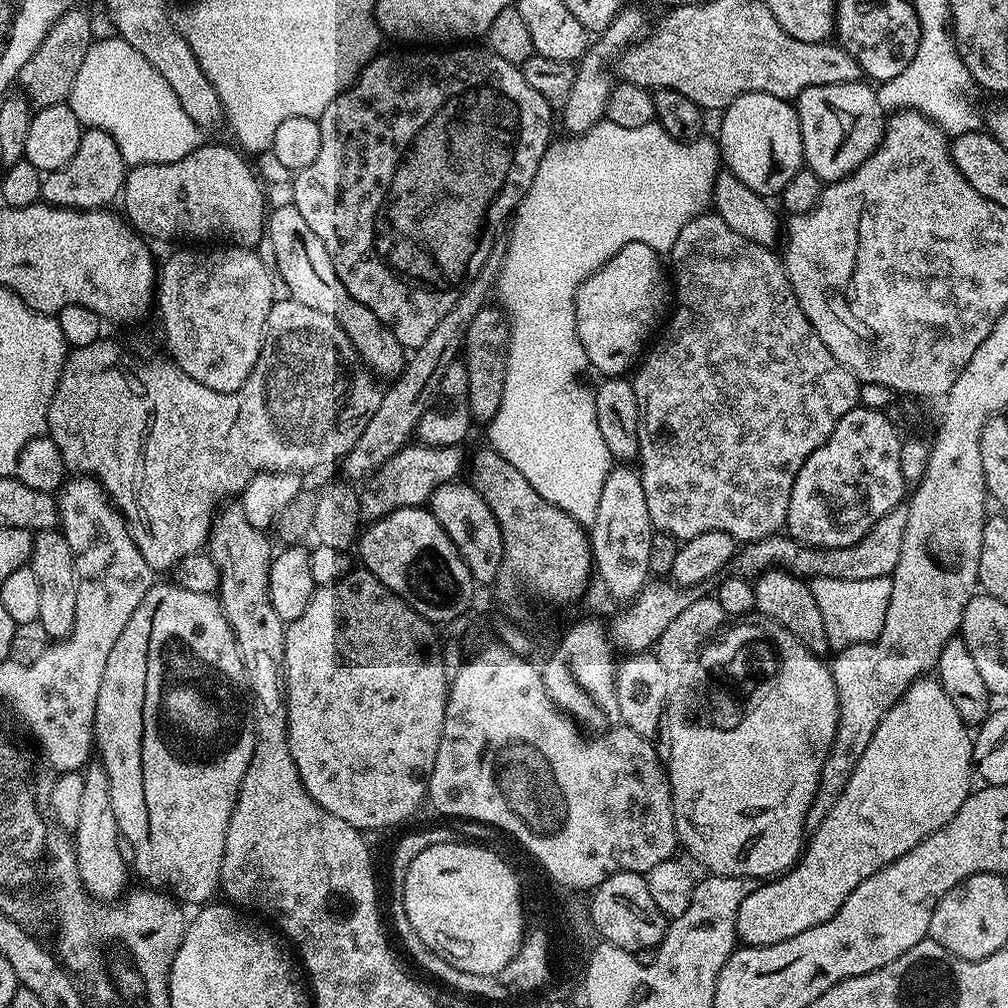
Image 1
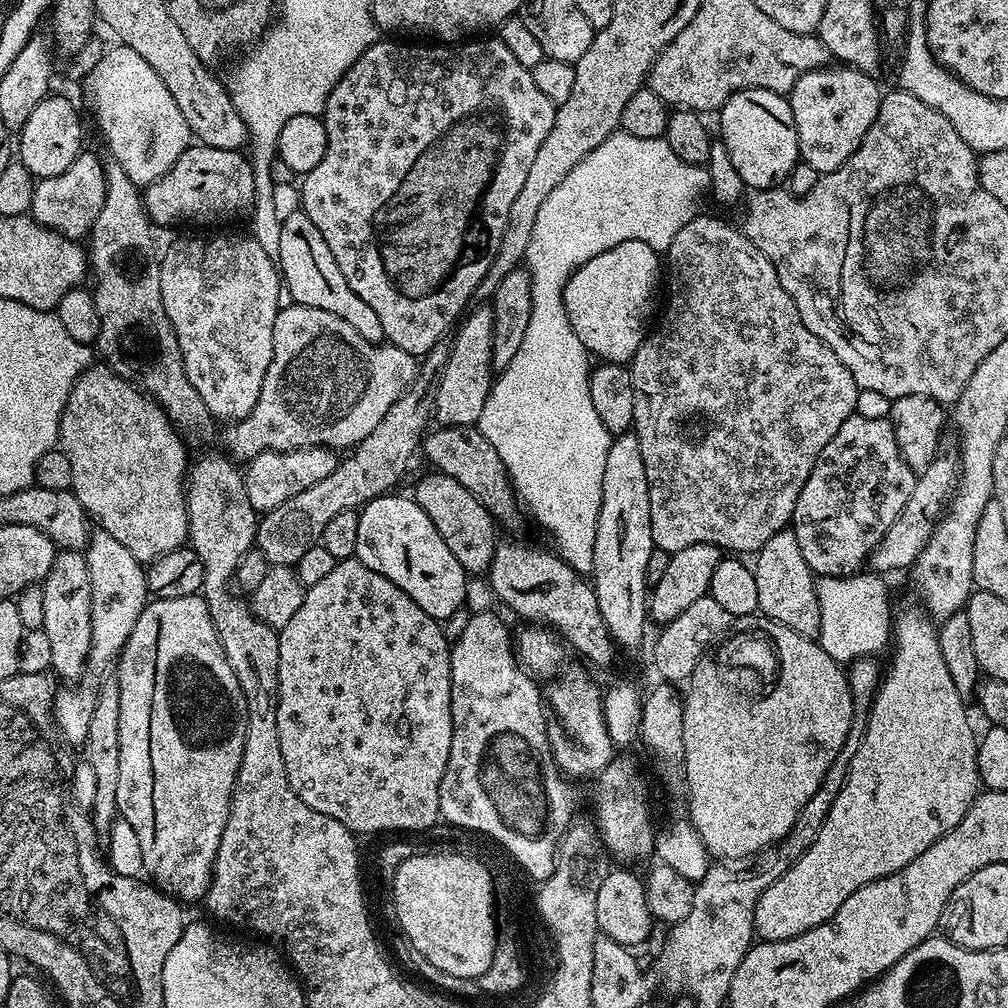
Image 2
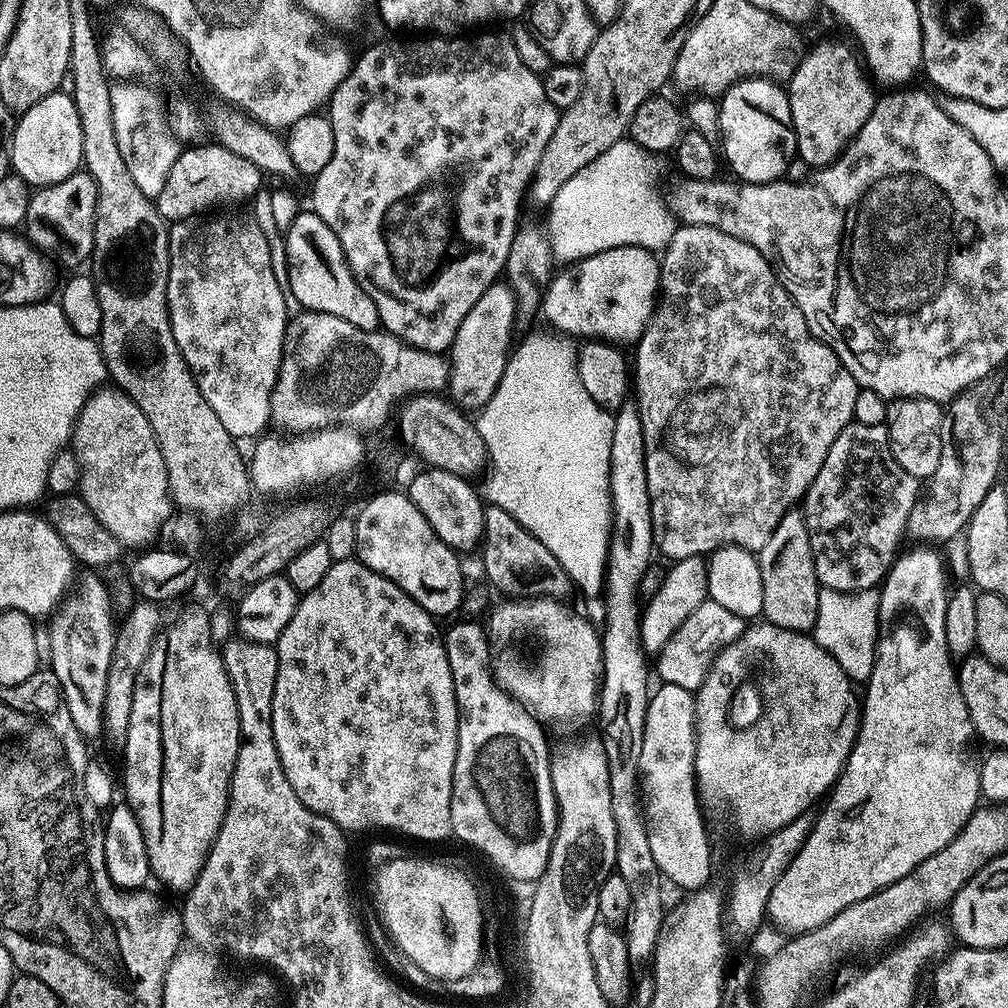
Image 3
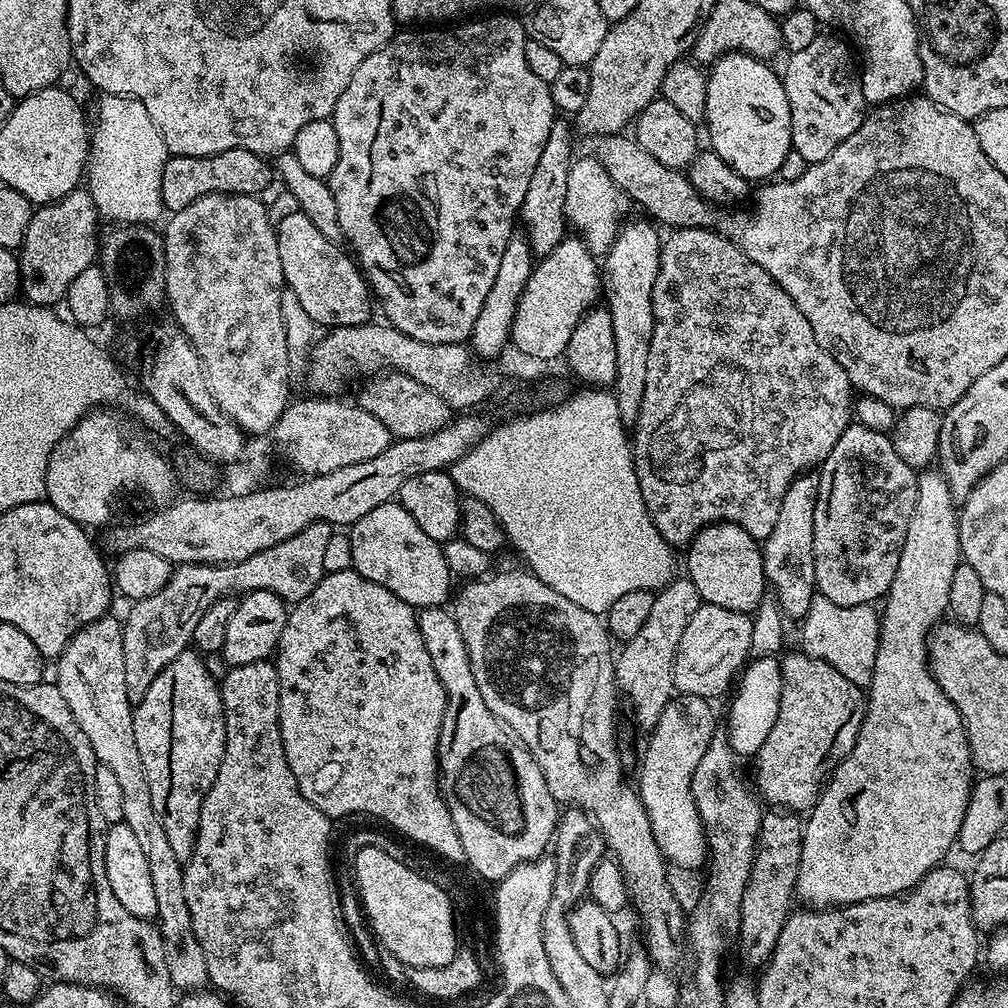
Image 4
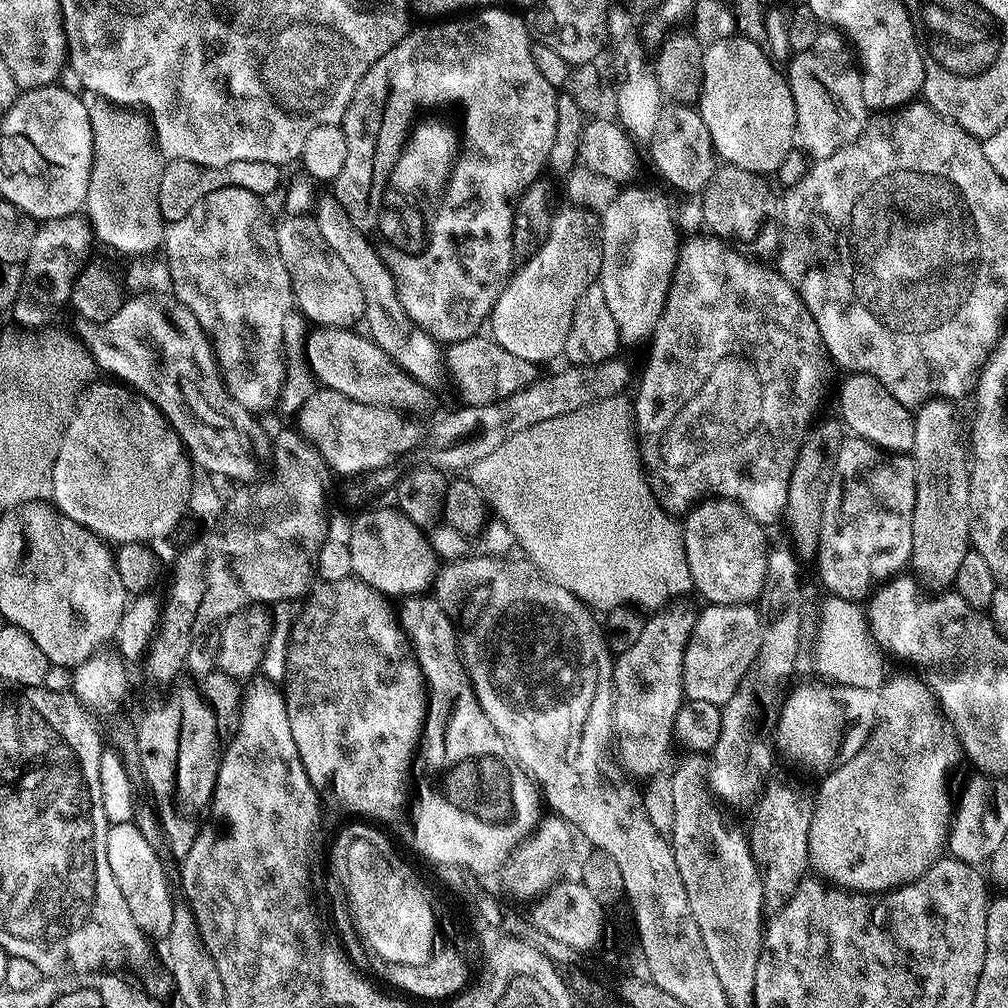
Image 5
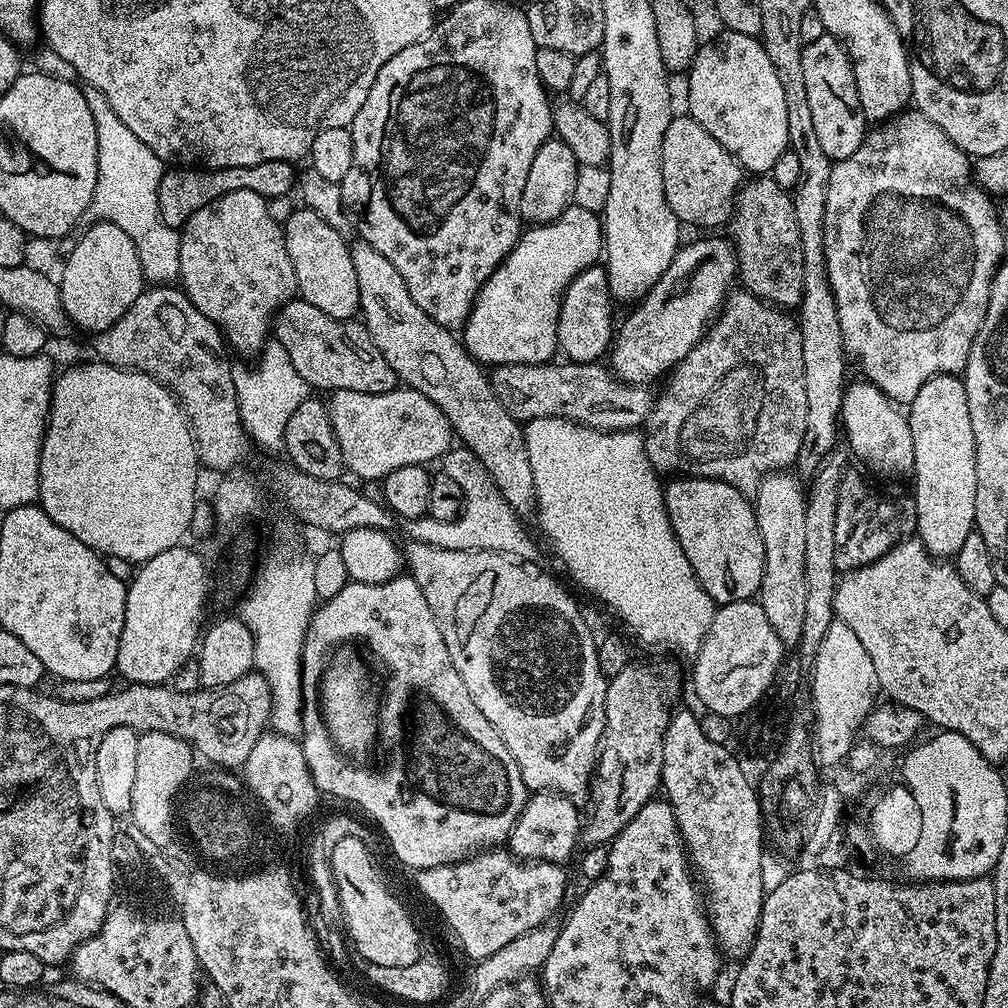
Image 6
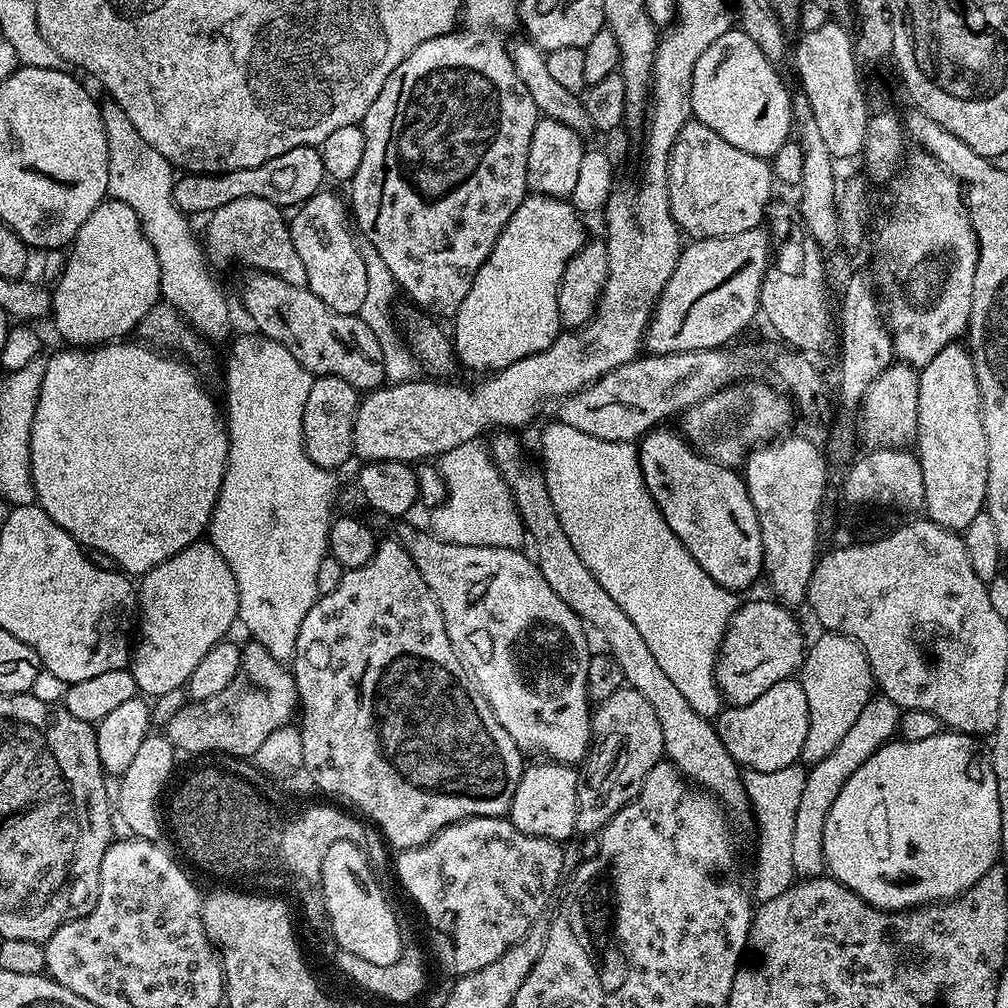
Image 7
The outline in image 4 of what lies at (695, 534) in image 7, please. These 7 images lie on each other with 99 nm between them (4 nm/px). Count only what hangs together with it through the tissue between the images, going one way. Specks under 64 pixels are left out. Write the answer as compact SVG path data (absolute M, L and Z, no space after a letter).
M732 523L706 525L687 545L687 579L698 586L701 601L726 610L755 613L766 596L764 553L761 545L742 526Z

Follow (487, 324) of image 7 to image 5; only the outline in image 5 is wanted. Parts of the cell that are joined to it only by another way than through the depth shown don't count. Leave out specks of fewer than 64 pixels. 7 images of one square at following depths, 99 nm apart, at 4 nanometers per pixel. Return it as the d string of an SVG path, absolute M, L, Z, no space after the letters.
M567 206L552 217L550 234L540 247L523 261L524 264L515 269L509 276L504 289L492 307L490 328L491 339L495 340L502 350L510 350L510 354L518 354L518 358L526 358L531 364L543 365L543 360L563 357L566 346L566 333L570 328L570 318L574 314L574 306L578 298L591 284L597 283L600 274L600 246L597 233L588 225L589 213L579 206Z

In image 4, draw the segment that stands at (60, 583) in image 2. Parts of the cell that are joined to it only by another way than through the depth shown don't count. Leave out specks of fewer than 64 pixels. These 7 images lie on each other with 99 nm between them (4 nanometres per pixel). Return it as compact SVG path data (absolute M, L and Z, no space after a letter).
M105 614L78 630L64 647L64 653L58 657L58 663L55 665L55 685L59 688L62 698L66 698L66 706L70 706L74 722L78 722L82 734L86 734L86 742L90 742L94 750L96 763L113 772L118 786L122 789L123 822L133 830L139 846L146 854L147 865L150 866L151 885L154 886L157 902L155 919L158 921L172 985L177 990L192 990L209 983L206 954L202 954L202 946L198 946L194 922L190 922L190 906L186 906L184 864L178 854L170 850L166 830L162 830L162 822L150 798L150 786L146 782L142 754L138 754L138 742L134 742L134 706L126 694L123 633L121 621L115 620L112 614Z

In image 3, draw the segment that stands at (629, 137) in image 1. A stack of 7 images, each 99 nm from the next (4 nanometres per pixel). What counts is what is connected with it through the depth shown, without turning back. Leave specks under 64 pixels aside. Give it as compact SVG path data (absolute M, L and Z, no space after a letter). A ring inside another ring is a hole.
M635 140L614 142L610 150L598 154L590 166L578 170L547 209L552 255L560 262L579 262L599 252L633 244L649 250L663 250L676 233L678 222L664 205L661 189L656 189L648 169L649 153ZM560 334L552 336L528 336L524 341L515 345L514 351L508 357L508 365L498 382L498 390L486 402L483 408L479 409L474 423L480 432L480 437L484 443L487 463L492 463L492 473L488 476L488 481L482 487L482 496L487 503L502 506L510 518L514 518L530 534L546 546L546 550L558 562L558 566L564 575L573 585L580 587L580 592L584 596L599 597L606 588L606 569L608 567L608 548L612 538L612 495L610 494L610 438L614 434L613 413L607 408L601 408L590 394L586 394L586 386L582 386L582 378L578 378L576 369L576 349L577 345L571 339Z

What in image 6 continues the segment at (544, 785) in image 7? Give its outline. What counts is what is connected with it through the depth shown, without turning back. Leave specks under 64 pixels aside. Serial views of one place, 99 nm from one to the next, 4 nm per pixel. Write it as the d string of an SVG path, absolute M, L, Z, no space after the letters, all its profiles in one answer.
M532 792L516 825L508 833L507 847L525 860L553 860L556 864L568 862L580 838L580 824L582 828L582 812L580 816L576 808L579 808L577 801L560 792Z

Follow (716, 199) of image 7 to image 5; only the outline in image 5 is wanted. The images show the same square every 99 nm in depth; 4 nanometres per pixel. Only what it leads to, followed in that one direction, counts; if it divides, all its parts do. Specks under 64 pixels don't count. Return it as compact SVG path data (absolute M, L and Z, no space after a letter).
M665 103L658 118L658 126L650 134L650 140L652 160L656 163L661 178L680 192L703 193L704 187L716 173L718 157L716 148L712 145L710 130L706 130L706 122L702 122L699 111L686 104Z

